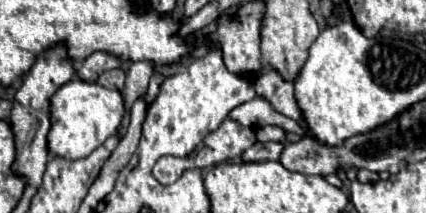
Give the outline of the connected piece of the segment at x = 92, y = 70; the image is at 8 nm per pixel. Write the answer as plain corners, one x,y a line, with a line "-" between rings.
93,52
91,56
87,56
83,60
83,64
77,68
77,76
81,80
91,80
91,82
97,82
97,76
101,72
107,72
107,70
113,70
113,68
119,68
121,60
107,54
107,52

